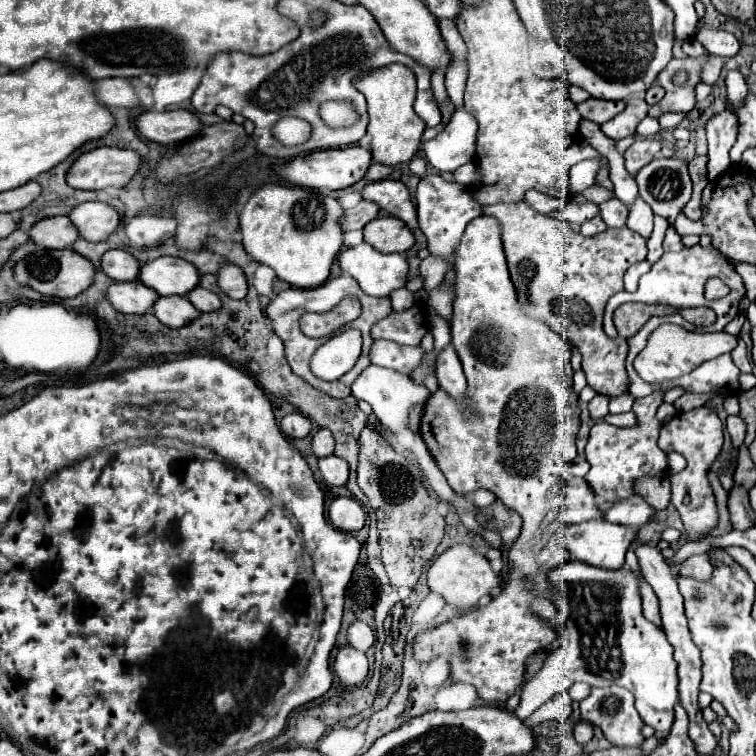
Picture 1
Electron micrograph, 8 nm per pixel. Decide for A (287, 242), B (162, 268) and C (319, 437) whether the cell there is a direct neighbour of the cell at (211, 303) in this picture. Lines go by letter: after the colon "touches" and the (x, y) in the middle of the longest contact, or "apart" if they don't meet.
A: apart
B: touches (192, 289)
C: apart

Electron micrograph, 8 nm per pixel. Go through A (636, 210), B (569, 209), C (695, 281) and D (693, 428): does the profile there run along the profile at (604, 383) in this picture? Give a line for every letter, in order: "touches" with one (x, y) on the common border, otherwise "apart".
A: touches (636, 231)
B: touches (558, 217)
C: touches (602, 316)
D: apart

